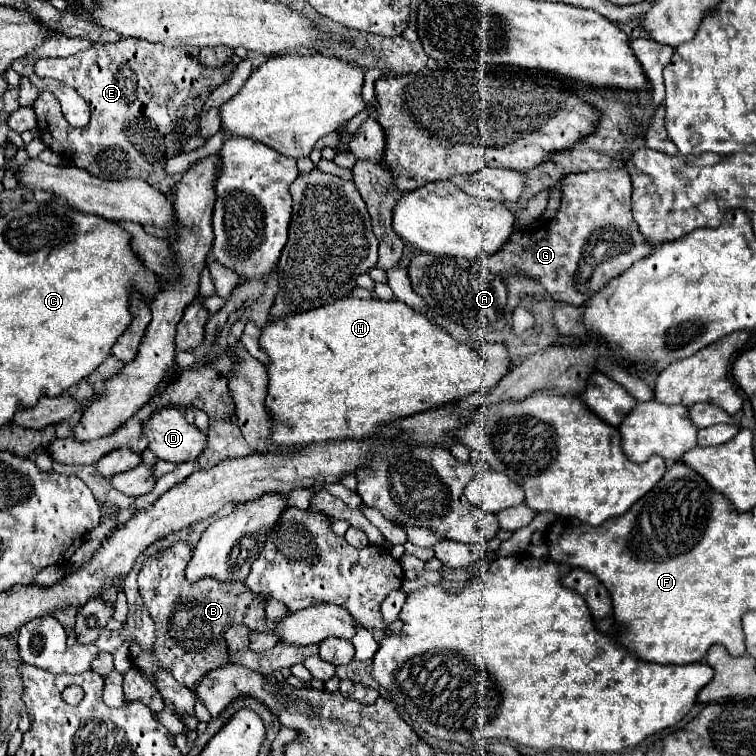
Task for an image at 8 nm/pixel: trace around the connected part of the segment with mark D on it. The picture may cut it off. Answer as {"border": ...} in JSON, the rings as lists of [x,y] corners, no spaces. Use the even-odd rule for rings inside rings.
{"border":[[[162,407],[142,423],[148,449],[164,461],[194,461],[206,447],[206,435],[184,419],[178,407]]]}

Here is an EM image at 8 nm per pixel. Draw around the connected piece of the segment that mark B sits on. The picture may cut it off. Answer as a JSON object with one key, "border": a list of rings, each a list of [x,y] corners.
{"border":[[[176,543],[144,561],[138,585],[144,605],[156,623],[156,643],[150,651],[138,647],[138,643],[130,645],[130,659],[136,669],[154,677],[162,667],[184,687],[196,685],[208,671],[226,665],[228,651],[224,633],[230,625],[246,625],[250,631],[268,631],[268,621],[264,619],[264,597],[252,593],[238,581],[218,583],[208,577],[190,585],[184,577],[190,555],[192,551],[186,543]]]}

